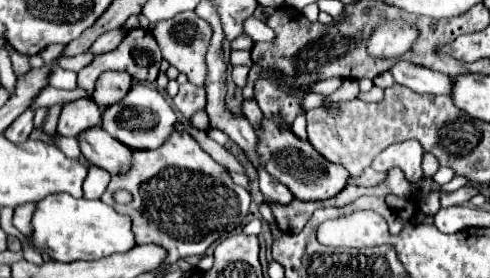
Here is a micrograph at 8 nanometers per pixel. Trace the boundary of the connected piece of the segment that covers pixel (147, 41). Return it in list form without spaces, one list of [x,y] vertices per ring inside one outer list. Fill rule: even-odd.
[[[131,29],[125,33],[123,41],[109,53],[103,53],[103,55],[97,55],[93,57],[93,61],[79,71],[79,81],[77,81],[77,87],[85,89],[87,97],[93,97],[93,91],[95,91],[95,83],[99,79],[101,73],[105,71],[127,71],[135,81],[147,81],[147,83],[153,83],[159,75],[159,65],[161,65],[161,49],[155,41],[155,37],[151,35],[149,29]]]

